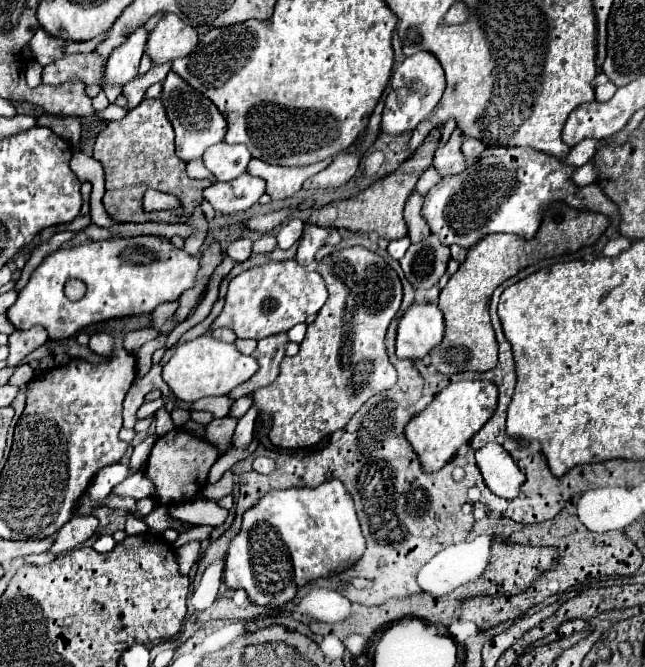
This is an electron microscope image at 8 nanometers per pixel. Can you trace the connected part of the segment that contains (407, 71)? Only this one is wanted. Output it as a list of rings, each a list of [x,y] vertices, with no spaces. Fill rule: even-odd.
[[[416,53],[412,57],[406,57],[404,63],[400,63],[394,69],[392,75],[392,91],[386,97],[380,131],[388,135],[400,135],[406,131],[414,131],[420,121],[424,121],[432,109],[438,105],[442,93],[444,93],[444,71],[440,63],[432,57],[432,53]]]

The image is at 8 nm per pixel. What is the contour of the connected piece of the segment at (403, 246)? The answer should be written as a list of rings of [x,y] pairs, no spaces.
[[[404,237],[404,239],[396,241],[396,243],[392,241],[392,243],[388,245],[388,249],[386,249],[386,251],[388,251],[388,255],[390,255],[392,259],[396,259],[396,261],[398,261],[398,259],[402,259],[402,257],[404,257],[404,253],[406,253],[406,249],[408,249],[408,247],[410,247],[410,243],[408,243],[408,239]]]

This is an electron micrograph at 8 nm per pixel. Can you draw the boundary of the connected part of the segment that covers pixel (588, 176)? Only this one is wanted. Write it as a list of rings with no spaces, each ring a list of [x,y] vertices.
[[[588,161],[586,165],[582,165],[580,169],[574,171],[572,181],[574,181],[578,187],[584,187],[584,185],[596,183],[596,181],[598,181],[598,169],[596,169],[596,165],[594,165],[592,161]]]

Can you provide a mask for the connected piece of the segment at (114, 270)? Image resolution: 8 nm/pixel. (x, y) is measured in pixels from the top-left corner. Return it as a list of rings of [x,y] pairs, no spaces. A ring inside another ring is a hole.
[[[154,235],[82,243],[48,255],[34,269],[28,285],[18,293],[16,303],[6,311],[6,317],[16,329],[42,325],[50,339],[66,339],[92,323],[152,313],[158,305],[176,301],[184,291],[194,287],[198,269],[196,257],[184,249],[176,249],[168,239]],[[70,279],[86,283],[86,297],[80,301],[70,301],[64,295],[64,285]]]

